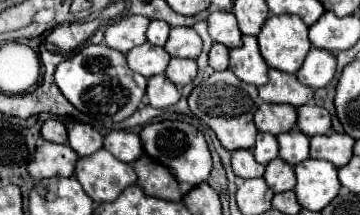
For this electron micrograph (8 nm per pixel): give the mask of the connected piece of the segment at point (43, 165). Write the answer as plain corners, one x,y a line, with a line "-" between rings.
44,141
36,153
34,159
28,163
28,173
32,179
46,179
46,177
70,177
74,173
78,155
70,151
68,145
56,145
50,141

